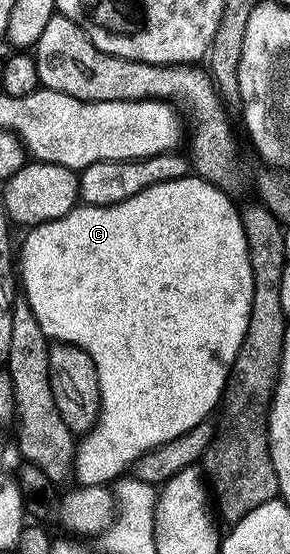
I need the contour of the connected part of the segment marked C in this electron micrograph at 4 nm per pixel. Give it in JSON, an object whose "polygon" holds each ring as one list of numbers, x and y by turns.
{"polygon":[[172,177,164,183,155,183,149,189,137,193,120,203,108,207,76,206,65,217,38,224,26,232,23,248,17,251,17,275,27,304,41,325,41,333,56,343,79,346,93,359,100,381,100,409,94,427,77,443,77,483,81,487,102,487,116,482,124,473,130,472,135,462,147,451,173,437,181,437,189,429,208,418,211,410,220,406,232,376,231,366,239,356,243,338,249,325,249,313,253,305,253,268,246,245,245,229,242,228,240,208,231,204,232,196,204,178]]}

